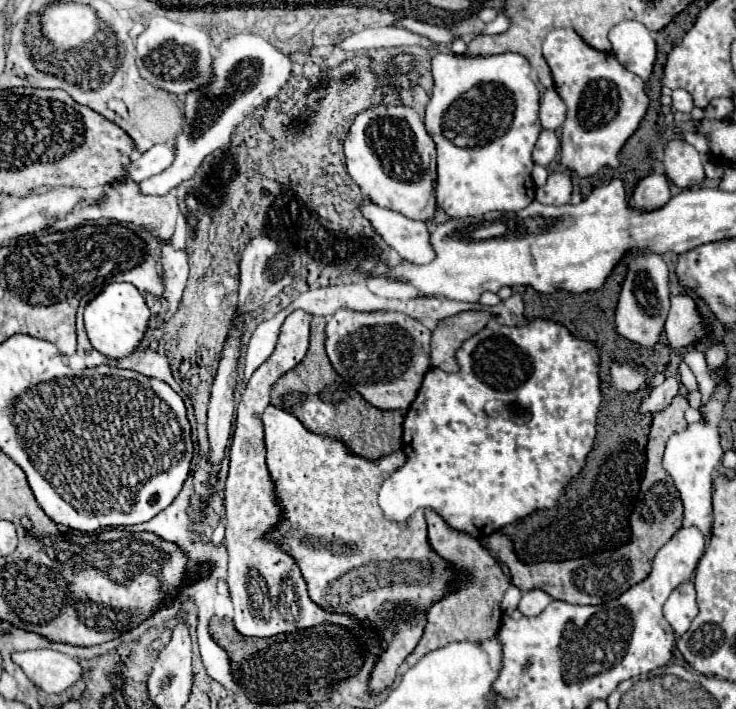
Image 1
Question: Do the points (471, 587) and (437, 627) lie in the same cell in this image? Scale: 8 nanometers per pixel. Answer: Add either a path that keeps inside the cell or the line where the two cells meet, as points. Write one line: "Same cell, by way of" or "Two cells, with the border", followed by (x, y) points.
Same cell, by way of (464, 617)

